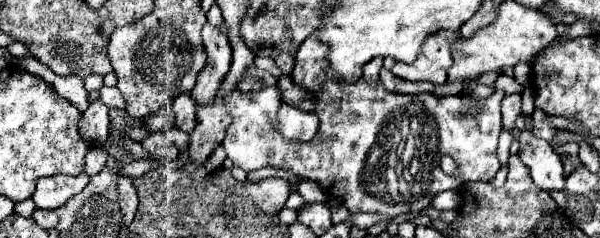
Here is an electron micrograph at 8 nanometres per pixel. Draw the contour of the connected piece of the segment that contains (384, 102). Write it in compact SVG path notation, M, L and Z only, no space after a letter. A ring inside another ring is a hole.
M312 32L312 36L308 36L308 38L300 44L300 48L298 48L298 52L296 52L296 66L294 66L294 70L292 70L292 80L294 80L294 84L304 86L308 92L314 92L314 94L316 94L316 116L318 116L318 120L320 120L320 126L318 126L316 136L314 136L312 140L308 140L308 142L288 140L288 138L284 138L284 136L278 132L278 110L280 110L280 106L282 106L284 100L282 100L282 92L280 92L276 86L274 86L274 88L262 88L262 90L258 90L258 92L248 92L248 94L240 92L240 90L232 90L232 92L226 96L228 112L232 114L232 124L228 126L226 138L224 138L222 144L224 144L224 148L226 148L228 158L234 162L234 166L240 166L240 168L246 170L246 172L248 172L248 170L258 170L258 168L264 168L264 166L274 166L274 168L282 168L282 170L292 170L296 176L304 176L304 178L308 178L308 180L318 182L318 184L324 188L326 194L330 194L330 196L334 196L334 198L340 198L352 216L358 214L358 212L382 212L382 214L388 214L388 216L392 216L392 218L398 216L398 214L410 214L410 212L416 214L416 212L428 208L430 202L432 202L432 198L434 198L438 192L442 192L442 190L454 190L454 188L458 188L458 184L470 182L470 180L484 180L484 182L486 182L486 180L492 180L492 178L496 176L496 172L500 170L500 162L498 162L498 156L496 156L496 146L498 146L498 136L500 136L500 128L502 128L502 124L500 124L500 120L502 120L502 118L500 118L500 100L504 98L504 92L496 90L490 98L484 98L484 100L474 100L474 98L470 98L470 96L466 96L466 94L444 96L444 98L434 96L434 94L394 94L394 92L388 92L388 90L384 88L384 84L380 84L378 72L380 72L380 68L382 68L382 58L370 60L368 64L362 66L362 76L360 76L358 80L346 82L346 80L340 80L340 76L336 76L336 74L332 72L332 66L328 64L326 54L328 54L328 44L320 42L320 38L316 36L316 32ZM444 154L450 154L450 156L458 162L460 172L458 172L456 176L446 176L446 174L442 172L442 168L440 168L440 158L442 158Z

